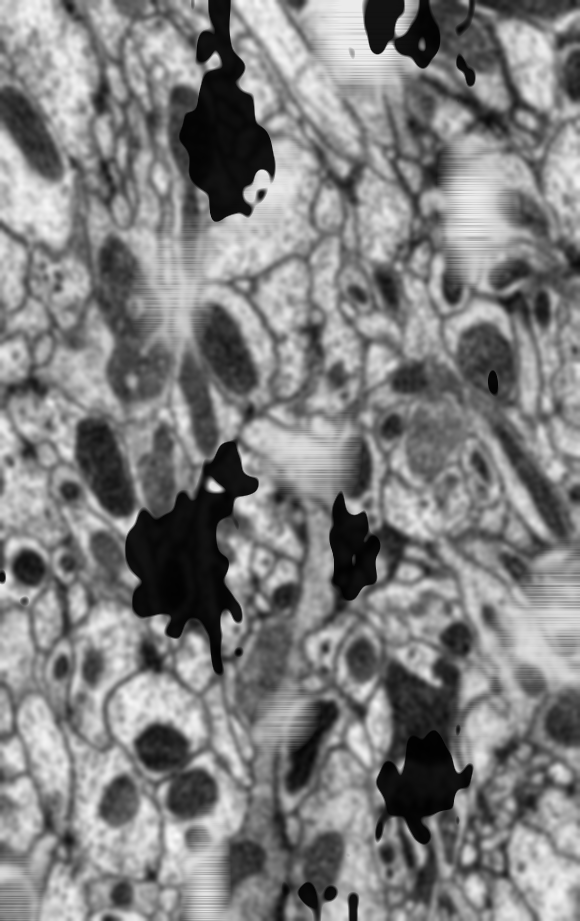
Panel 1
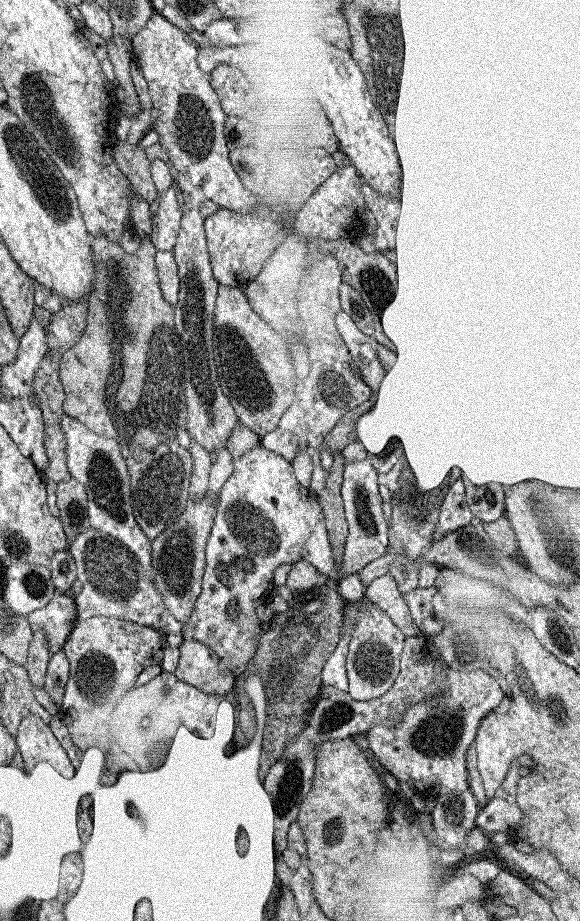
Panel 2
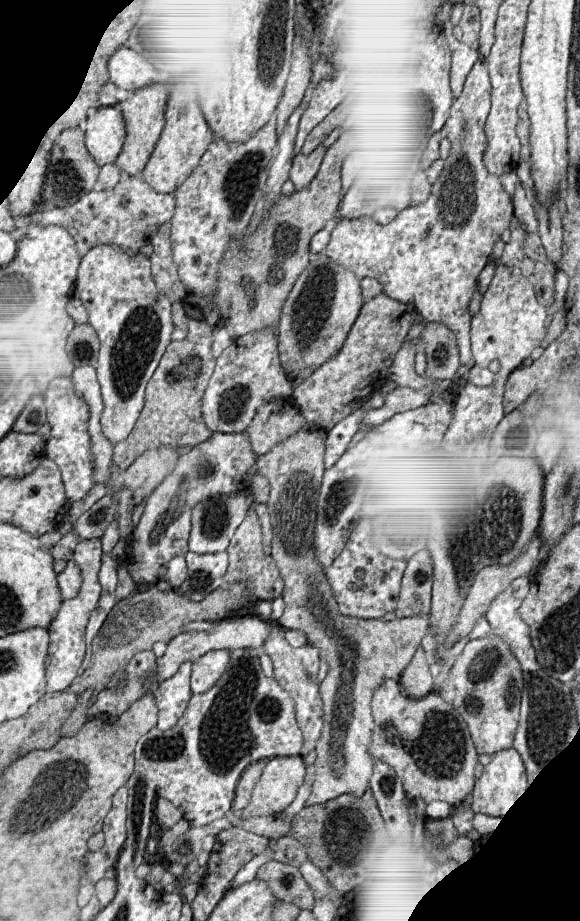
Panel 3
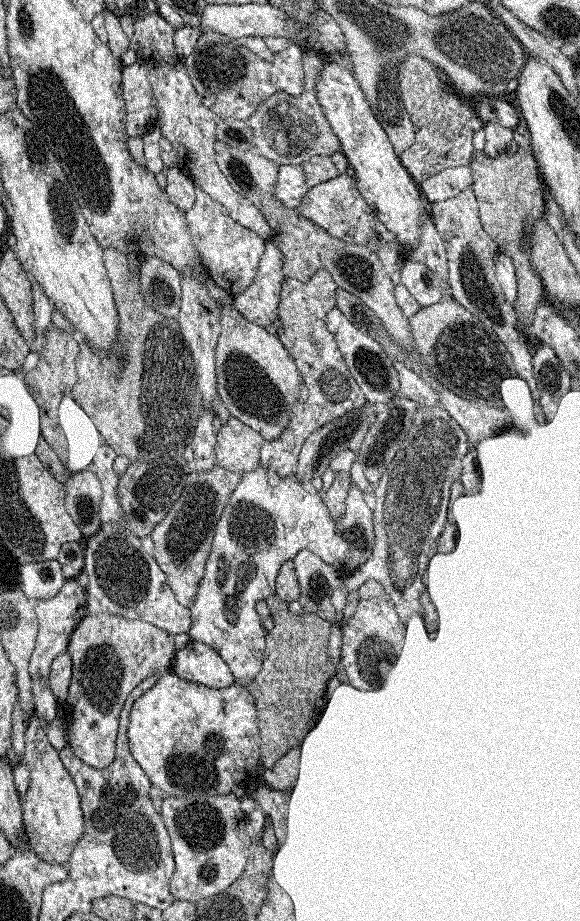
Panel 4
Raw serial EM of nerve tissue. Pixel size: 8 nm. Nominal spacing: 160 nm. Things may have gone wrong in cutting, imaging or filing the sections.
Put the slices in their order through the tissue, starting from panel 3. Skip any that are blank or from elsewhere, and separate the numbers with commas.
3, 1, 2, 4

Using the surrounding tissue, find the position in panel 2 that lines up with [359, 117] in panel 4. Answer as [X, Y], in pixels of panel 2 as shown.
[364, 111]

